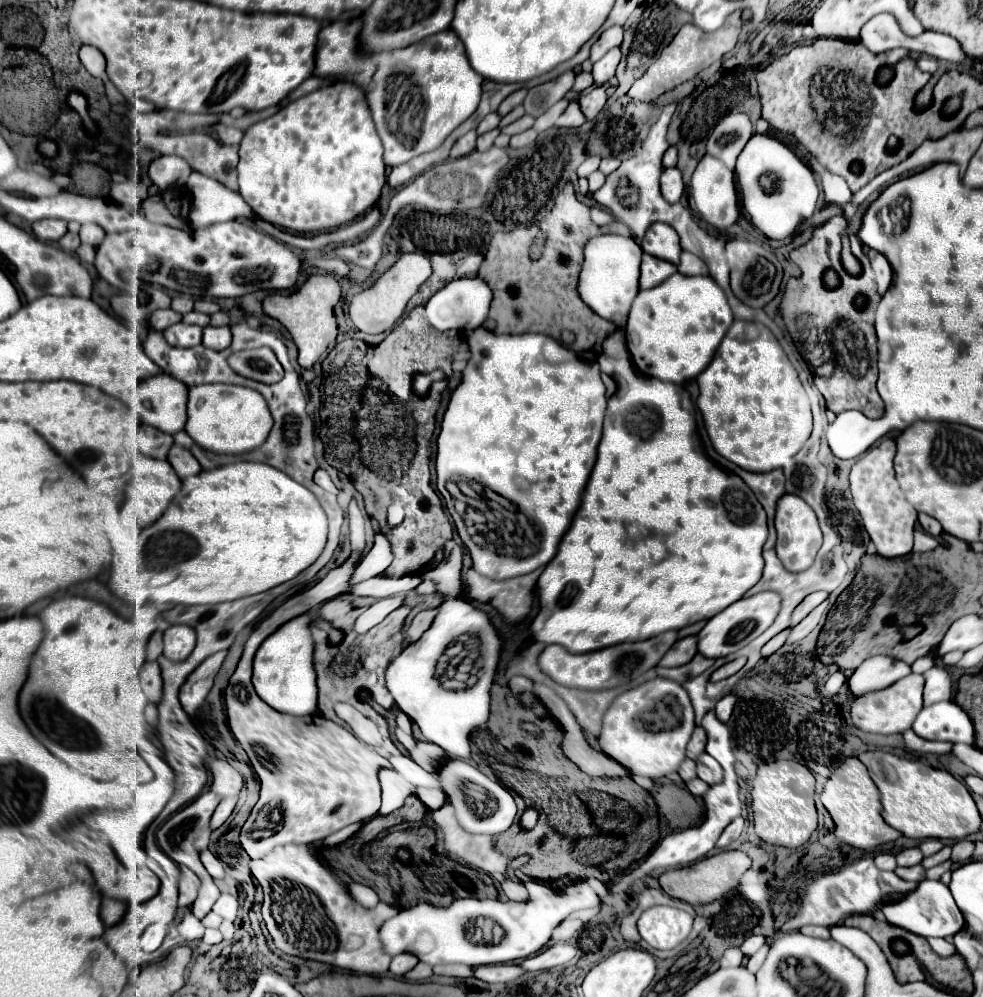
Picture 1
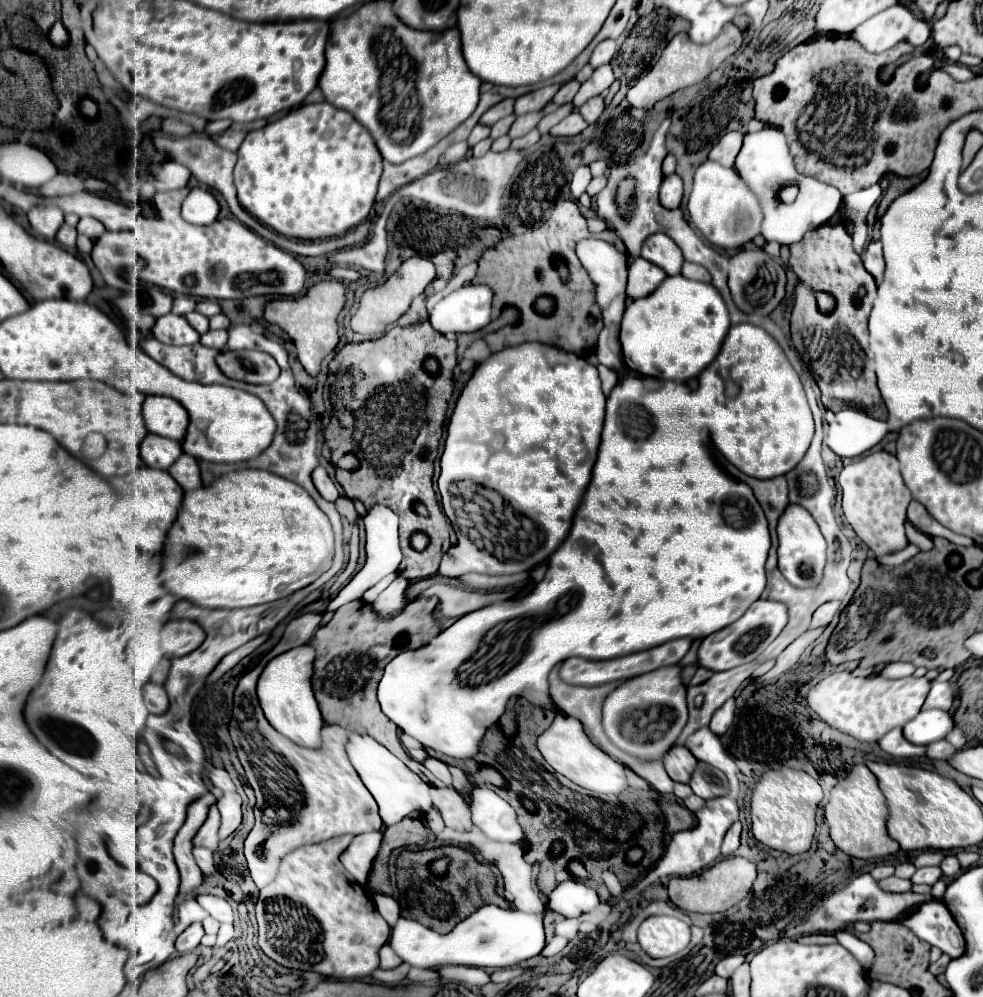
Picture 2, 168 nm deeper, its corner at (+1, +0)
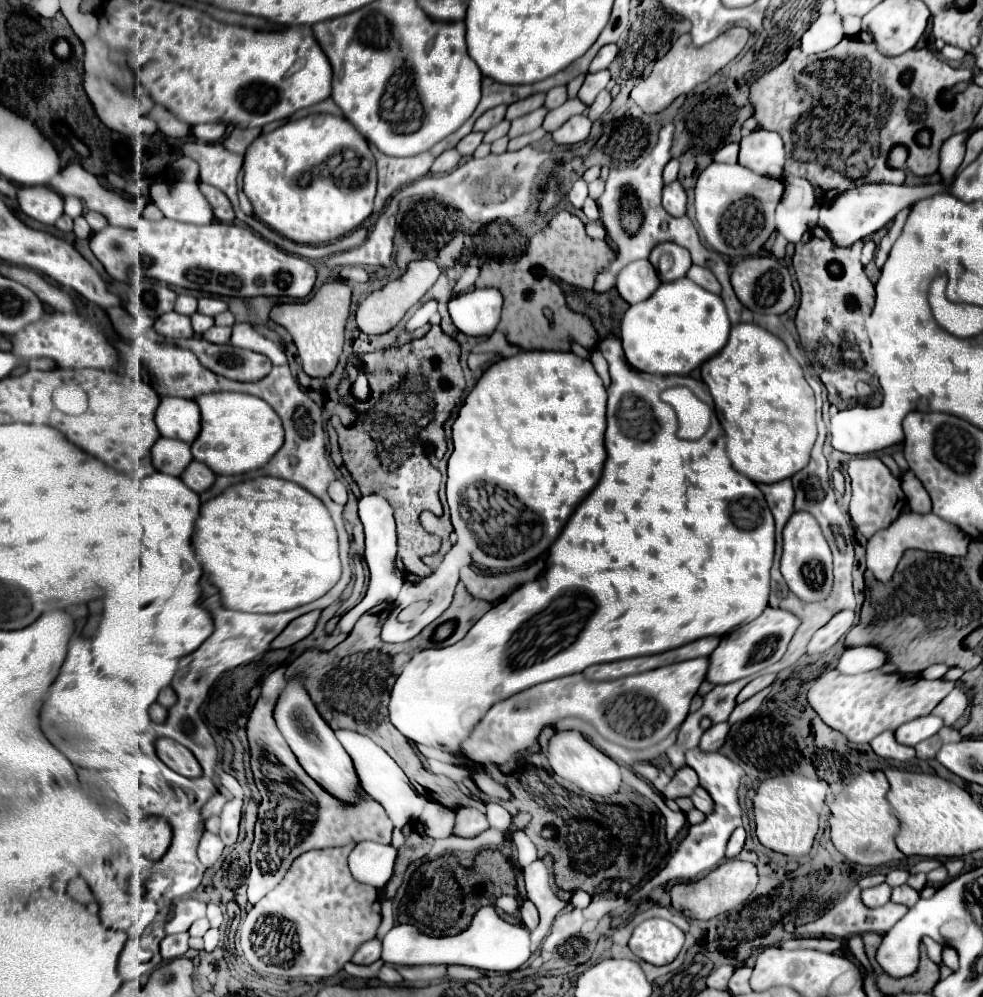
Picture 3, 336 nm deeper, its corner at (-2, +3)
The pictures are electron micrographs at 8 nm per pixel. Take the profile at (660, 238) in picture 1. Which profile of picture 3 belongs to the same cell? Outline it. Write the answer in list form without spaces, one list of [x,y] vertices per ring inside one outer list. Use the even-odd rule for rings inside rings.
[[[666,241],[666,243],[658,243],[652,249],[650,263],[654,265],[662,281],[674,281],[686,275],[686,271],[692,265],[692,259],[684,247]]]

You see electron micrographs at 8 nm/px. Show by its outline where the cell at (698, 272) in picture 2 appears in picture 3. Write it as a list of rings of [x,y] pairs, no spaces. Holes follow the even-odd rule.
[[[692,265],[690,271],[686,273],[694,283],[698,283],[700,287],[704,287],[706,291],[712,291],[712,293],[720,293],[720,283],[718,279],[712,275],[710,269],[706,267],[698,267],[698,265]]]

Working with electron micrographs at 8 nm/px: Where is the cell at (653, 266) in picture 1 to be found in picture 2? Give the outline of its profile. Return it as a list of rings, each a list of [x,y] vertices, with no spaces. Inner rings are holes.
[[[635,258],[631,260],[627,272],[627,298],[637,300],[651,294],[663,280],[665,274],[659,270],[659,266],[653,266],[645,258]]]

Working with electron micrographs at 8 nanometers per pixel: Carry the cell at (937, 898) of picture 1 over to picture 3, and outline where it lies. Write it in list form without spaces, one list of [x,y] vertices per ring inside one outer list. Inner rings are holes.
[[[950,945],[942,947],[942,963],[948,965],[952,971],[958,969],[958,953],[954,947],[950,947]]]

